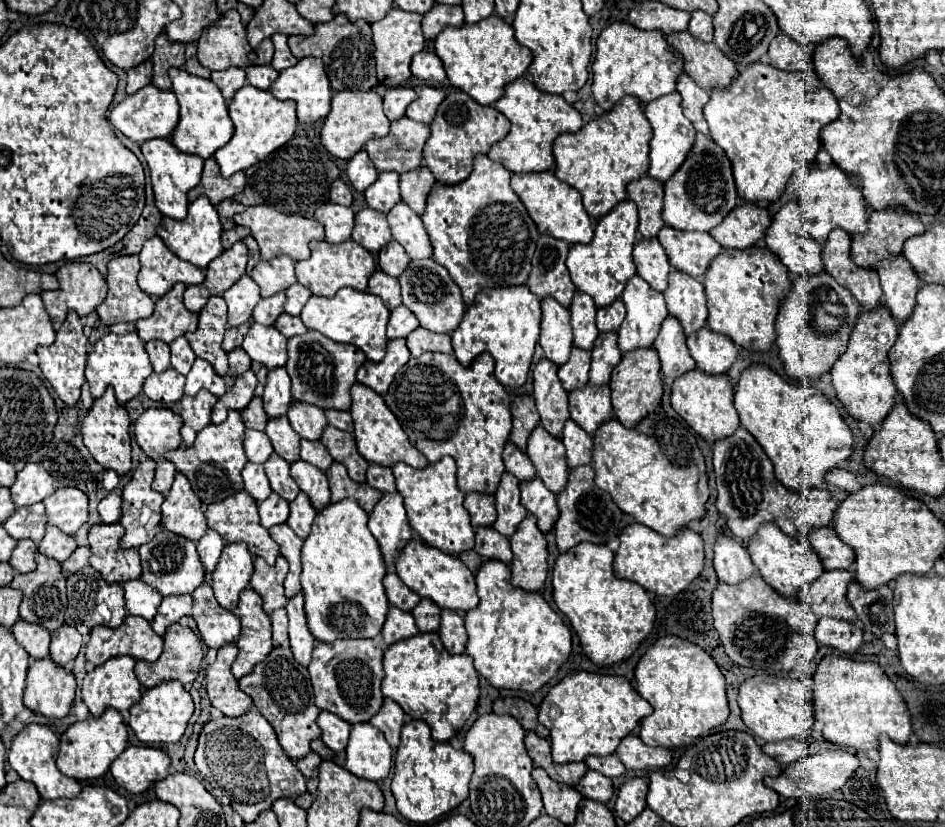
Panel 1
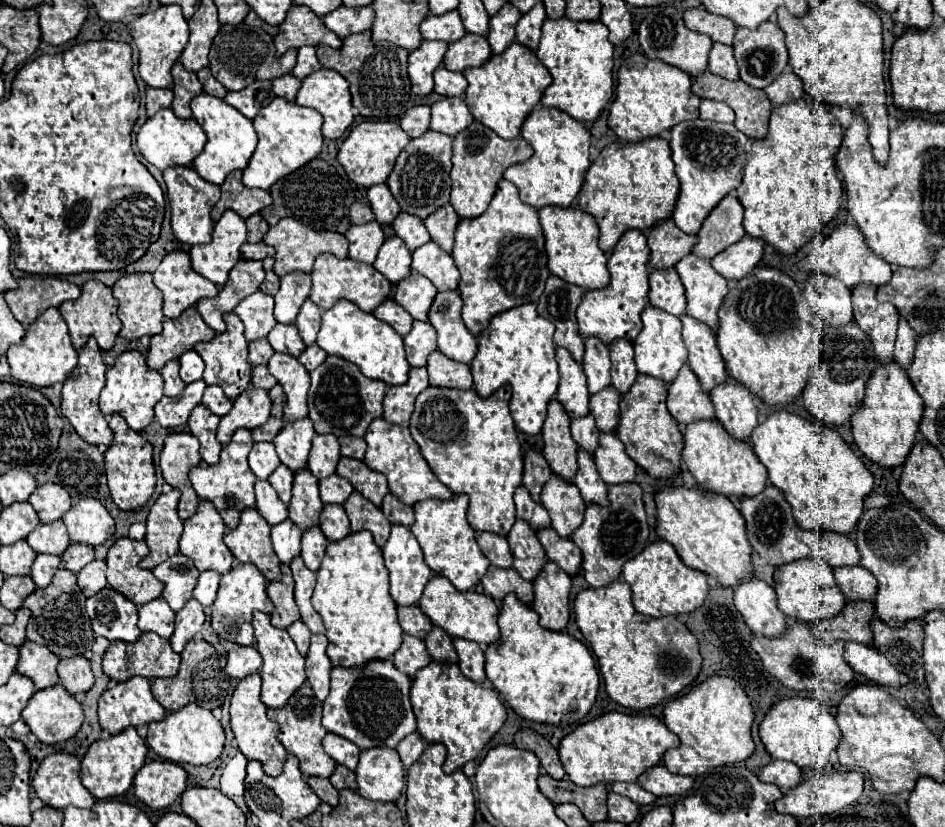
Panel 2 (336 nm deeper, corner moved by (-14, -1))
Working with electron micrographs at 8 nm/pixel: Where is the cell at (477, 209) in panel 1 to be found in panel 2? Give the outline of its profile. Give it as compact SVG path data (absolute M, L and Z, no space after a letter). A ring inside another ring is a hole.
M500 180L498 190L484 214L470 220L460 220L456 228L456 242L452 258L462 274L462 320L472 336L490 324L490 320L514 306L538 302L548 278L544 234L538 222L538 212L520 202L516 186Z

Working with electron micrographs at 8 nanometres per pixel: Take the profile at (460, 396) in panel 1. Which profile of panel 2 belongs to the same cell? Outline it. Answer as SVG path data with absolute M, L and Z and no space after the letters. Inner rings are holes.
M502 386L490 398L480 398L474 390L456 390L456 388L426 388L418 400L416 410L410 418L410 432L416 444L420 446L426 462L438 480L450 488L454 494L468 494L468 524L476 532L494 532L498 536L508 536L510 528L516 522L514 510L514 490L522 482L522 454L520 442L516 438L516 426L510 416L510 386Z

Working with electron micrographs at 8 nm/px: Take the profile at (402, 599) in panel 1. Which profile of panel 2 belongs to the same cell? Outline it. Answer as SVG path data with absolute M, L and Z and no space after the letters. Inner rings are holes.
M418 606L398 608L398 622L406 634L416 636L420 640L424 640L424 636L428 636L428 632L432 630L428 616Z

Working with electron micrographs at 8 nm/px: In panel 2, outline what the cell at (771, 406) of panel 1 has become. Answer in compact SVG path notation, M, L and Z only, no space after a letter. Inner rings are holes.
M774 412L752 432L752 450L766 466L770 484L780 488L786 502L792 506L792 516L800 528L836 534L852 534L856 530L856 524L864 512L864 498L874 488L874 478L834 428L814 426L796 414Z

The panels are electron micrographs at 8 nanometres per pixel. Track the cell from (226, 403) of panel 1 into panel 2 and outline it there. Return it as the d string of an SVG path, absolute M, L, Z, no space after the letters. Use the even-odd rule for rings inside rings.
M248 388L244 394L240 394L234 400L232 410L224 418L220 418L216 438L222 446L226 446L238 428L254 430L260 428L268 418L270 418L268 392L260 388Z

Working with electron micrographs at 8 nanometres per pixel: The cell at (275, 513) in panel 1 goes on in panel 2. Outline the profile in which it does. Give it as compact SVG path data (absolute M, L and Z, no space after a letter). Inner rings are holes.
M284 520L272 526L272 548L282 564L290 564L296 556L300 556L300 538L302 530L292 524L292 520Z

